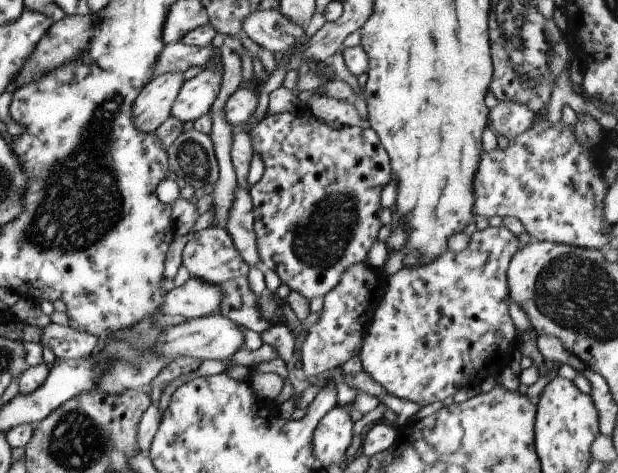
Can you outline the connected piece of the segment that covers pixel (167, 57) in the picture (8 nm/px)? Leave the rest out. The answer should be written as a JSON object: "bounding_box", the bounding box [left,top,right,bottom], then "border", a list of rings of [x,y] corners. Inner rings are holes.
{"bounding_box":[147,42,217,83],"border":[[[169,42],[169,44],[164,44],[163,50],[161,50],[161,54],[157,56],[157,62],[155,62],[155,66],[153,66],[153,74],[151,74],[151,78],[147,80],[147,83],[156,76],[161,76],[161,74],[175,74],[175,72],[183,72],[185,69],[193,66],[201,66],[207,67],[209,64],[209,60],[213,58],[213,54],[215,54],[217,50],[212,45],[209,46],[191,46],[186,45],[181,42]]]}

